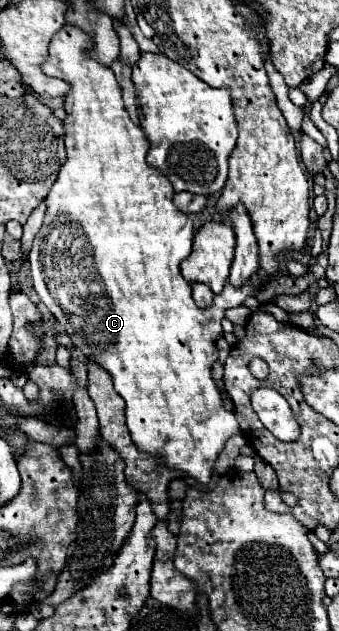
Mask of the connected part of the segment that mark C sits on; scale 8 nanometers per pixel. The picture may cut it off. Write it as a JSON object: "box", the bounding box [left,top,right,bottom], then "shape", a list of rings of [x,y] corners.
{"box":[29,24,263,484],"shape":[[[65,24],[63,30],[57,32],[57,36],[51,40],[49,44],[49,58],[43,62],[43,72],[47,76],[57,76],[65,82],[71,84],[71,90],[65,94],[65,112],[67,112],[67,118],[63,120],[65,124],[65,150],[67,150],[67,162],[61,166],[59,170],[59,176],[55,180],[55,184],[51,186],[49,194],[47,194],[47,212],[45,212],[45,220],[43,220],[43,226],[39,230],[39,234],[35,236],[33,240],[33,248],[29,252],[29,262],[31,262],[31,278],[33,278],[33,288],[35,292],[39,294],[41,302],[49,308],[49,312],[55,316],[55,320],[61,324],[61,328],[73,338],[73,344],[77,348],[79,354],[83,354],[85,358],[89,358],[91,362],[99,362],[101,368],[105,368],[111,376],[113,376],[113,382],[115,382],[115,390],[117,394],[125,400],[127,404],[127,426],[129,426],[129,432],[131,432],[131,438],[133,442],[149,452],[149,454],[155,454],[163,460],[165,466],[169,468],[175,468],[175,470],[181,470],[185,476],[193,476],[199,484],[207,484],[209,478],[211,478],[211,470],[213,470],[213,464],[219,456],[219,452],[223,450],[227,438],[231,438],[233,434],[241,434],[241,428],[235,420],[235,414],[233,412],[227,412],[225,406],[223,406],[223,398],[219,394],[219,390],[215,388],[215,382],[211,378],[211,366],[213,362],[217,360],[217,346],[215,346],[215,340],[223,334],[223,328],[221,328],[221,320],[225,318],[225,310],[229,308],[235,308],[235,306],[241,306],[243,300],[247,296],[253,296],[257,290],[263,288],[263,282],[261,284],[251,284],[251,282],[243,282],[241,286],[231,286],[231,284],[225,284],[223,292],[217,294],[213,298],[213,304],[207,306],[207,308],[199,308],[193,300],[193,294],[191,294],[191,284],[181,276],[181,268],[179,264],[191,254],[191,244],[193,244],[193,222],[191,218],[185,214],[185,212],[179,212],[179,208],[173,204],[173,196],[175,196],[175,190],[171,186],[171,182],[153,166],[147,164],[147,152],[149,152],[149,146],[151,142],[147,140],[145,132],[141,130],[139,124],[135,124],[127,110],[125,110],[125,104],[123,104],[123,98],[121,98],[121,86],[115,78],[115,74],[111,72],[109,66],[97,62],[95,58],[89,56],[89,50],[93,48],[93,40],[87,32],[83,32],[79,26],[71,26],[71,24]]]}

